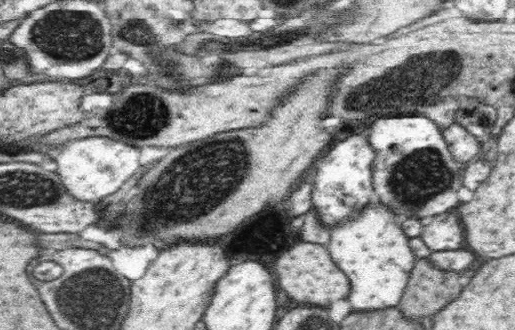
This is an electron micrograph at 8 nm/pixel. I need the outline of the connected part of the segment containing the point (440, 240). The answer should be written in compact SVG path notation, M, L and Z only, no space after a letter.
M455 210L423 217L421 224L420 238L432 252L465 247L465 233Z

